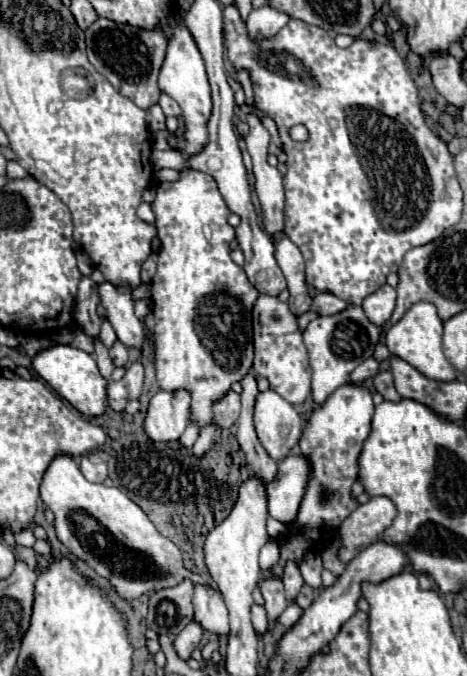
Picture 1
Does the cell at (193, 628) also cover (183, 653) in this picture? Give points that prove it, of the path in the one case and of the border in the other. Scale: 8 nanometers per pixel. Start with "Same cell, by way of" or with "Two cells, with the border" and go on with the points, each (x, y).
Same cell, by way of (187, 641)

